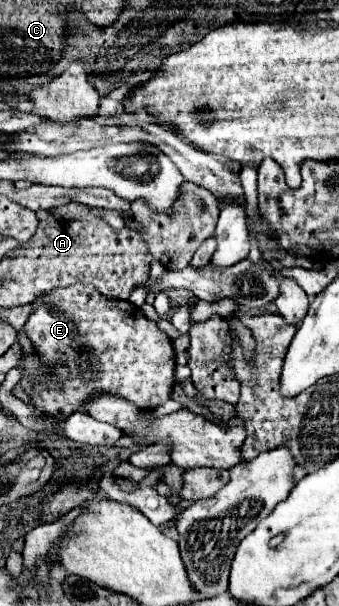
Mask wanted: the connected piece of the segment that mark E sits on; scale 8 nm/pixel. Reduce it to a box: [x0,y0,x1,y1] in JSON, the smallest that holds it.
[24,285,176,419]

